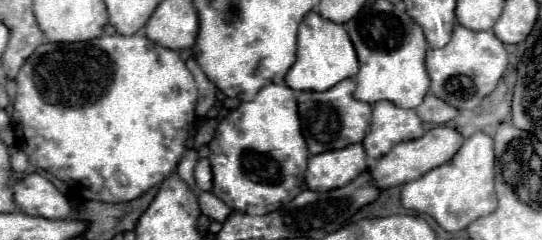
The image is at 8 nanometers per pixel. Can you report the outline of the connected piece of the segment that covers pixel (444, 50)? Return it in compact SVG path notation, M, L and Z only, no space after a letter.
M458 19L450 43L440 49L430 49L426 55L426 69L432 81L430 91L446 103L452 103L456 109L474 109L480 105L480 99L484 99L484 95L488 95L504 75L506 65L508 51L492 31L466 29Z

